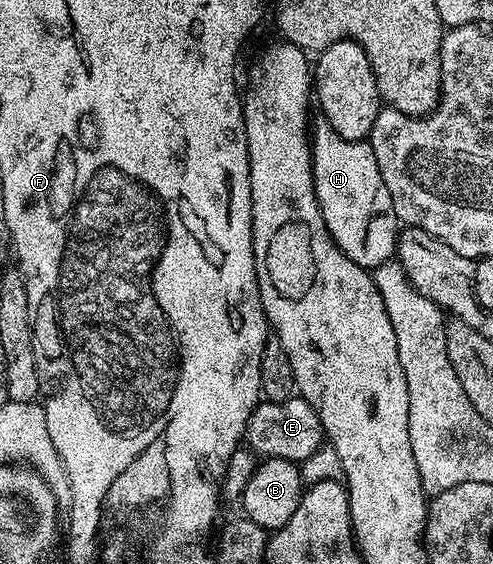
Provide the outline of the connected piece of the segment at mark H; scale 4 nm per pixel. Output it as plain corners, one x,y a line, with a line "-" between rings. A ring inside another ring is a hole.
326,122
317,123
317,127
315,124
311,128
310,142
314,193
322,221
338,249
346,253
350,261
360,267
375,269
396,254
398,220
386,181
382,181
382,173
378,173
374,149
365,140
346,141
338,137

